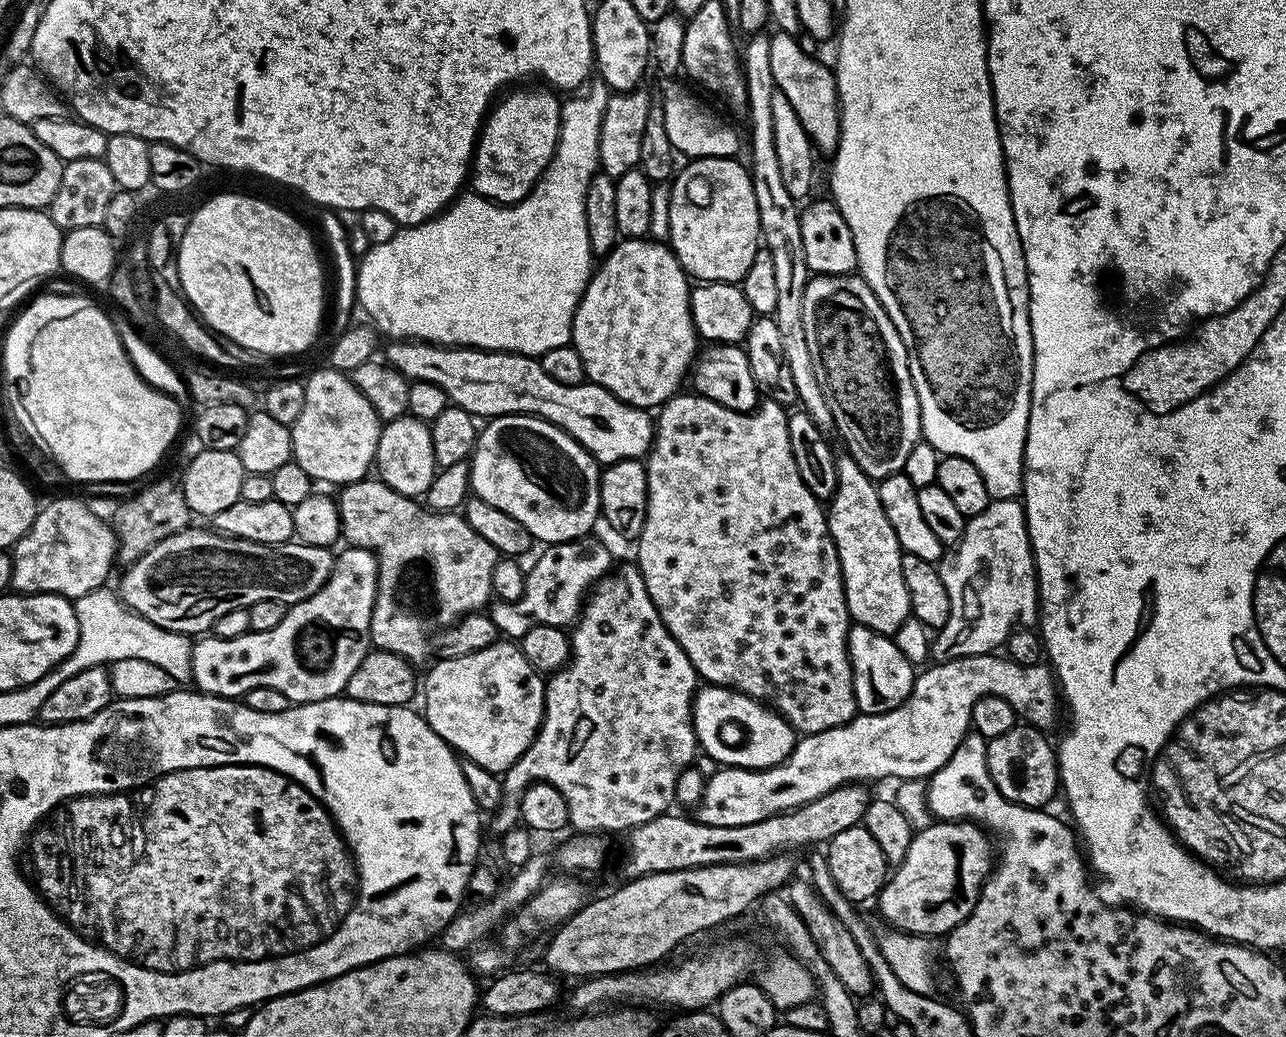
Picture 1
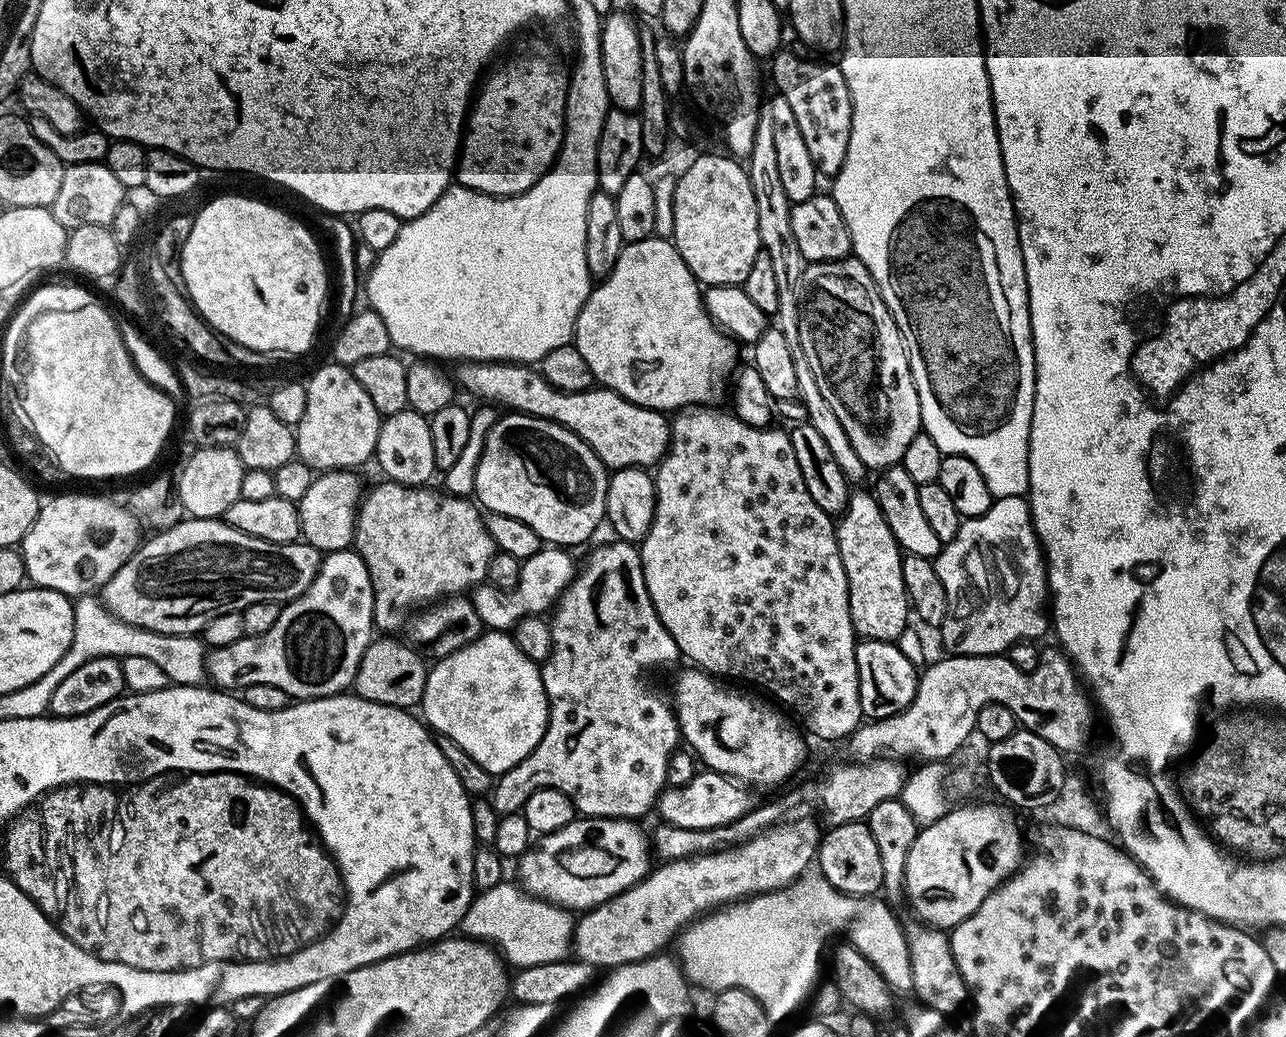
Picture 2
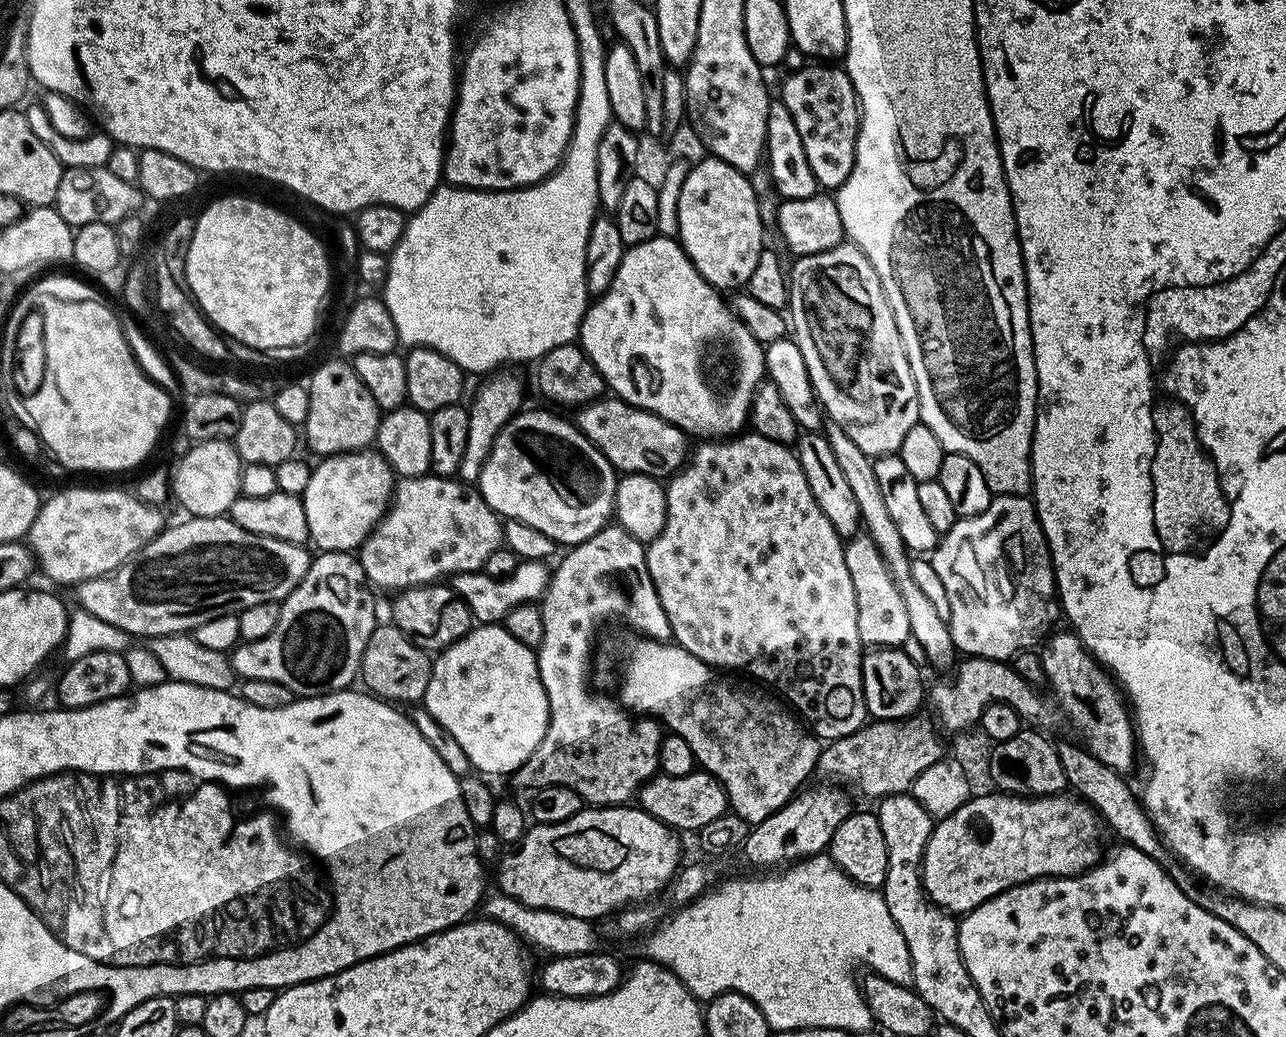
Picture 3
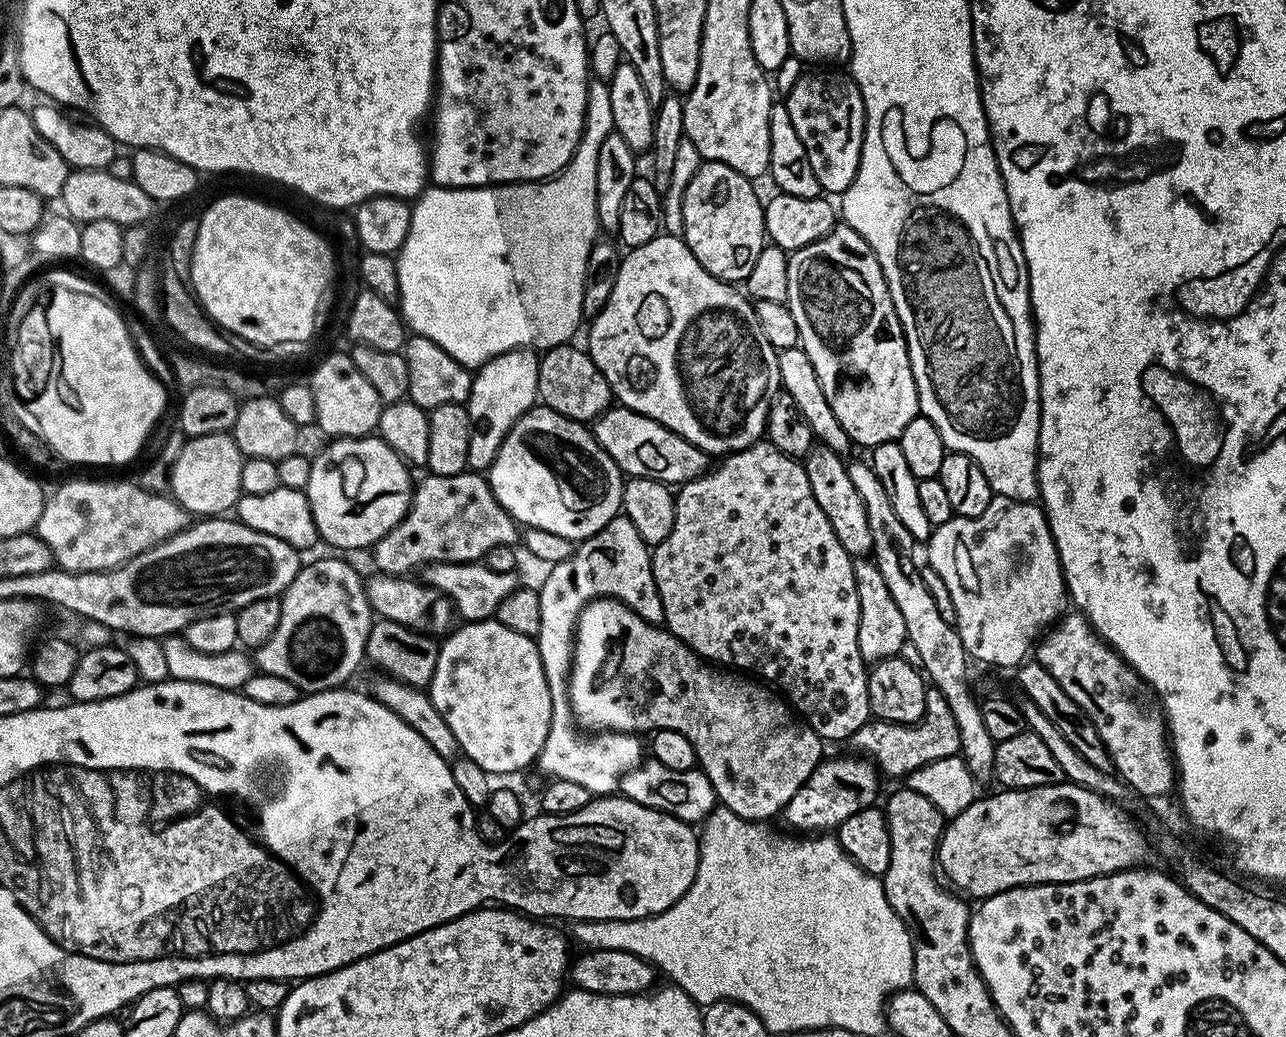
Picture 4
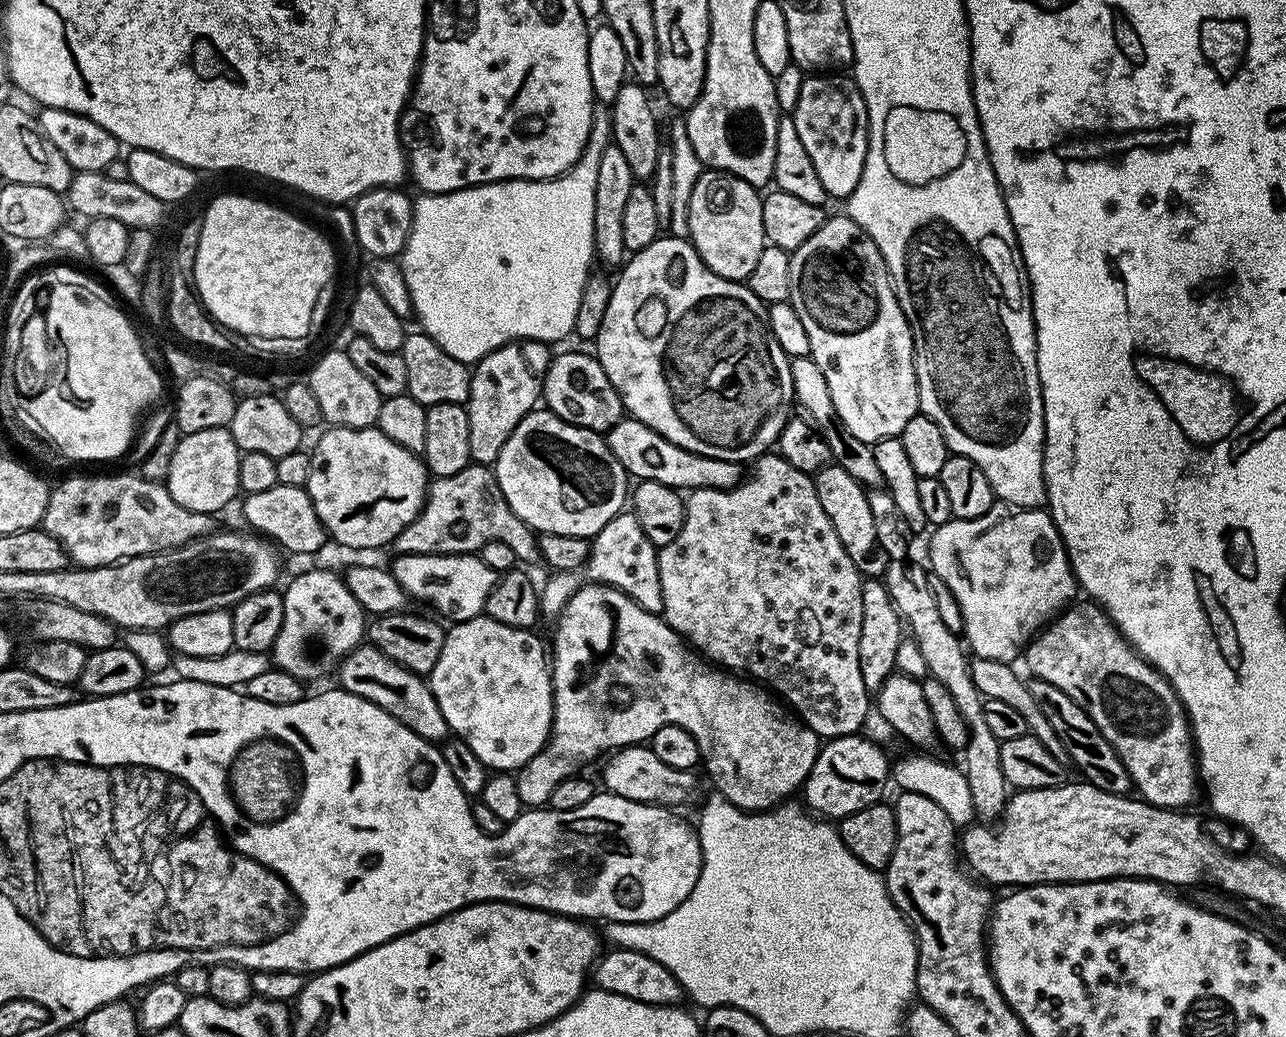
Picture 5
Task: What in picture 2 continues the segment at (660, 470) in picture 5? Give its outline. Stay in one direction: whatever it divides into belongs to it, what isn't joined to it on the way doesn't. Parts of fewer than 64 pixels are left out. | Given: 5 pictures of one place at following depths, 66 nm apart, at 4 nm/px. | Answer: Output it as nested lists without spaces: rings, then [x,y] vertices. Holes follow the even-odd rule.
[[[464,362],[454,372],[454,380],[480,402],[492,406],[505,404],[505,409],[524,412],[568,428],[609,470],[617,468],[651,469],[659,465],[668,452],[670,420],[655,408],[640,408],[617,392],[603,386],[593,386],[585,392],[563,392],[540,375],[535,367],[511,362]]]

